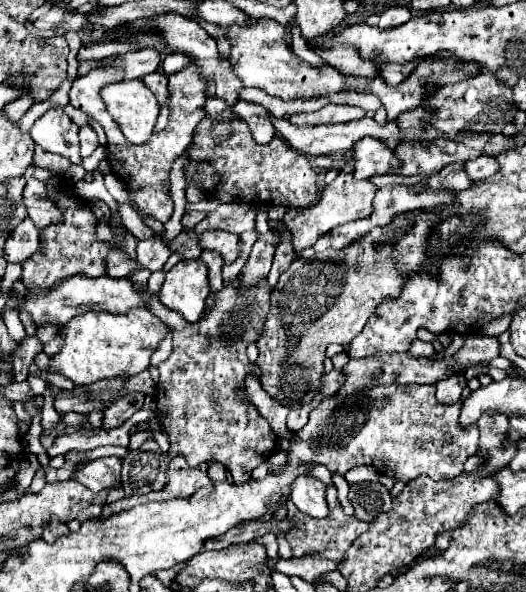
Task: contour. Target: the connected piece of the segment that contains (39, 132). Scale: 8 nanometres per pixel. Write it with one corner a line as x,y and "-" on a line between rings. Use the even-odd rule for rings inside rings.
53,107
41,115
31,129
31,139
49,153
67,157
71,163
81,163
79,127
65,115
63,107

